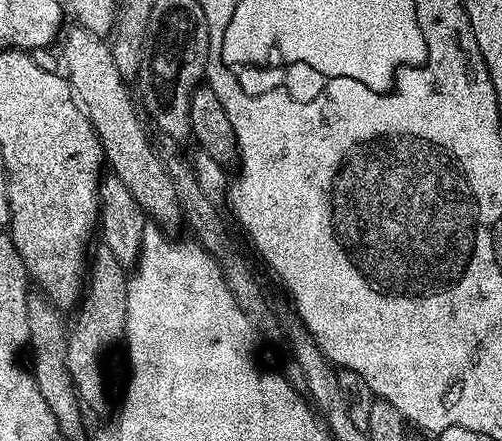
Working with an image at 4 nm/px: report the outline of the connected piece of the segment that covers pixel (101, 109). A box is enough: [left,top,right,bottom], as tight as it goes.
[59,24,183,228]

